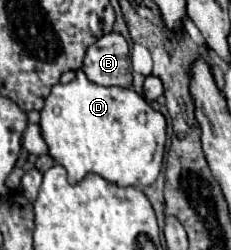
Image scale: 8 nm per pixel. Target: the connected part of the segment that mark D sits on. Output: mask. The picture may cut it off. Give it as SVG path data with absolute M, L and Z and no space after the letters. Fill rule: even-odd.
M79 69L75 79L67 85L57 83L51 89L51 95L45 99L45 107L41 109L41 135L49 145L49 155L55 163L63 165L69 175L69 183L81 181L87 173L97 173L103 179L117 183L121 187L147 187L153 185L161 173L163 155L165 155L165 139L167 139L167 123L165 117L155 111L139 93L123 87L103 87L87 79L87 75Z

